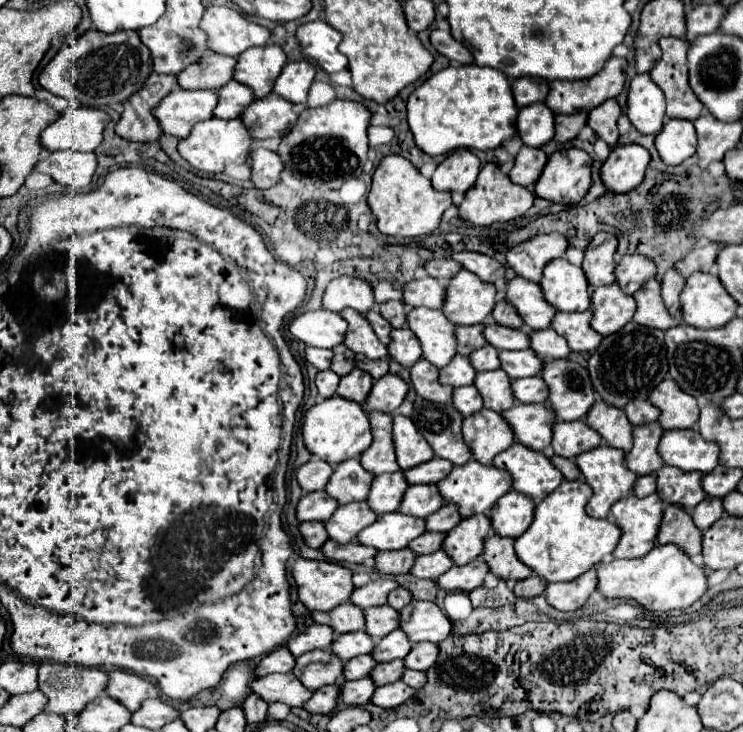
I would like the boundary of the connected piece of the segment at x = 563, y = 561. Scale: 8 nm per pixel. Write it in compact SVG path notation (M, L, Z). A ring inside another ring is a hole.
M583 479L563 481L551 495L547 495L535 507L535 519L531 527L515 539L517 557L529 565L537 575L543 575L549 583L573 581L591 567L595 567L603 555L613 553L621 539L621 529L609 519L595 519L585 513L585 505L591 499L591 487Z

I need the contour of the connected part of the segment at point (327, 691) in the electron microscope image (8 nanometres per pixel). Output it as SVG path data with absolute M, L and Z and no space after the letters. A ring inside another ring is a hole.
M339 683L317 689L303 707L311 713L325 713L325 715L333 713L339 707Z

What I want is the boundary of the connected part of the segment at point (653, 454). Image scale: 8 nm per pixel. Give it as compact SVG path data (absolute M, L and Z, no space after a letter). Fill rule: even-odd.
M659 421L635 427L633 437L635 437L633 449L625 457L627 467L637 475L649 475L661 469L665 463L663 459L659 459L659 453L657 453L659 439L663 437L663 429L659 427Z

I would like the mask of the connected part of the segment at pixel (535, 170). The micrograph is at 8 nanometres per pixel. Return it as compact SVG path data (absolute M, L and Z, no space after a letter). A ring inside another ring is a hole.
M521 147L519 155L515 157L515 165L509 173L509 179L517 185L529 187L537 181L537 177L541 175L543 167L547 163L547 155L541 149L533 149L533 147Z

